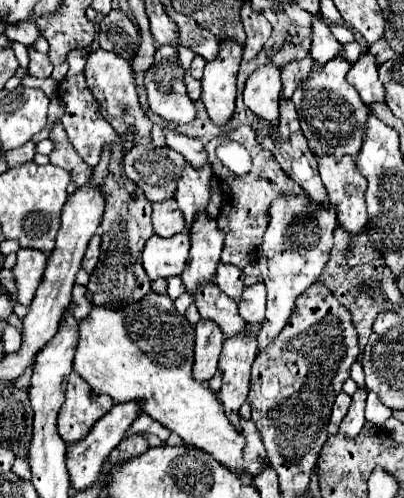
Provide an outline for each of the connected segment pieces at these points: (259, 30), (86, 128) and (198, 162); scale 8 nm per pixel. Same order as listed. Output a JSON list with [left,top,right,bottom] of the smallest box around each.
[[240,3,272,61],[58,49,122,177],[164,129,212,169]]

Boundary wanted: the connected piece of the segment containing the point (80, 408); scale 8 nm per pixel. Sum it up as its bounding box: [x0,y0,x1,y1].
[58,373,114,441]

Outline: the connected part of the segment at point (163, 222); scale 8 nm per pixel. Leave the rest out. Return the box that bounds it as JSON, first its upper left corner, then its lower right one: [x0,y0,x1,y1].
[152,199,186,235]

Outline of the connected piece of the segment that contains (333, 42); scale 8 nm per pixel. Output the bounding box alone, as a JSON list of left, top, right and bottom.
[310,15,342,67]

